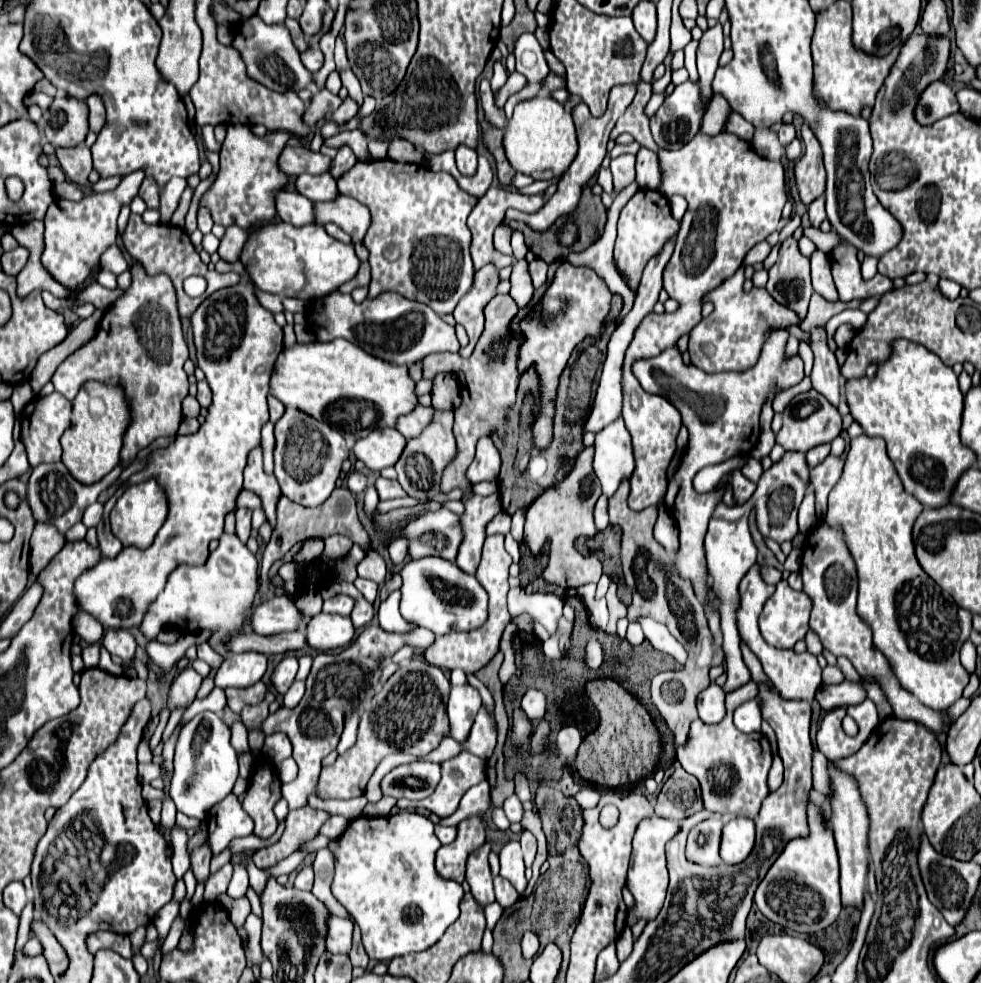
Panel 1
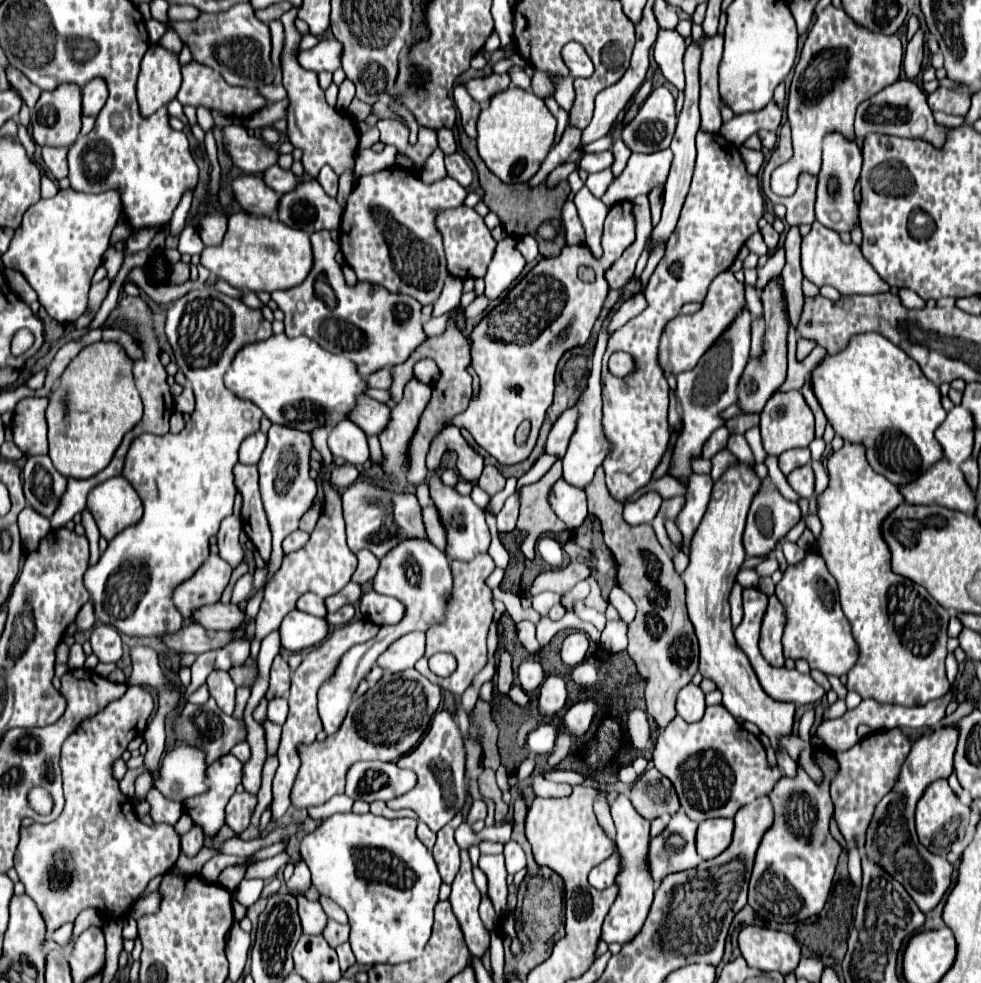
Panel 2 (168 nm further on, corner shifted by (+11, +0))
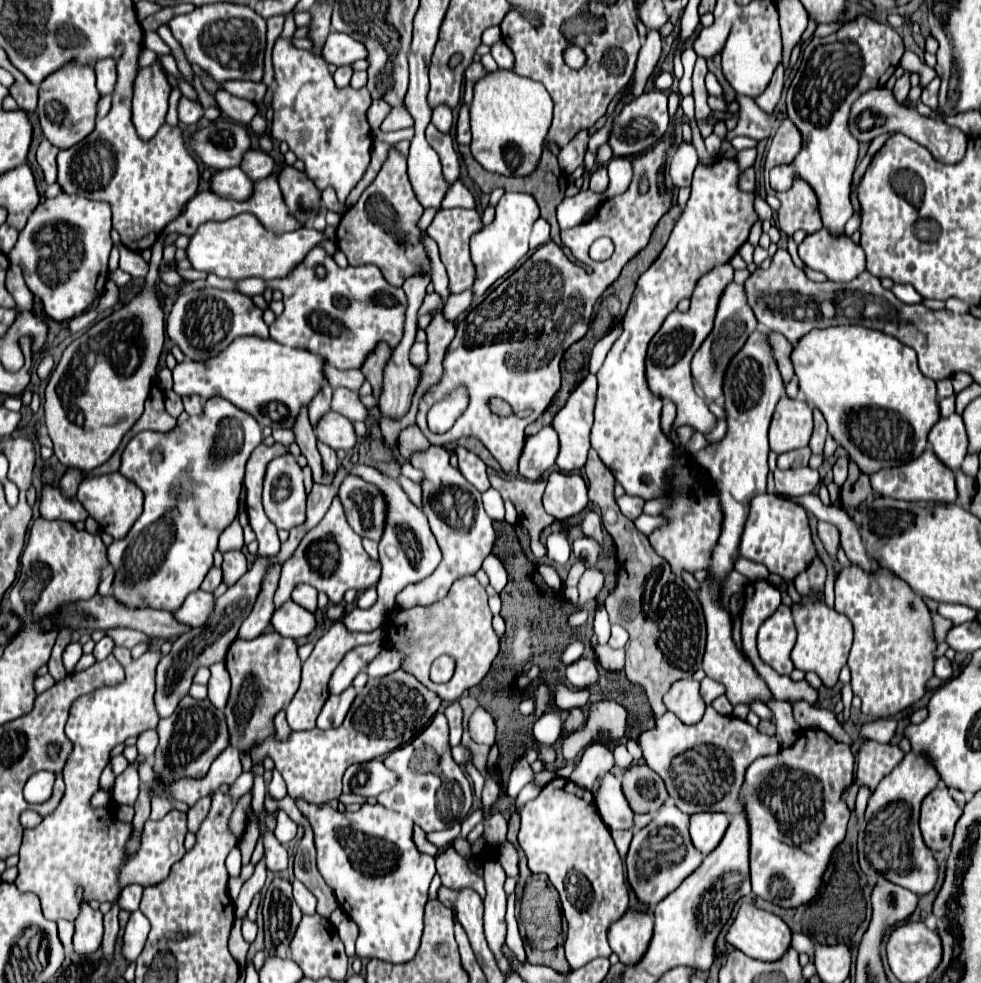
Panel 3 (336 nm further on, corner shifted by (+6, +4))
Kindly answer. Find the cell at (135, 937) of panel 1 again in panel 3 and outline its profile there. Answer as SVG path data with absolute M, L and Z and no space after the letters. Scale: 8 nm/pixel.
M141 911L131 913L129 923L125 927L125 935L123 935L123 955L129 963L141 955L143 945L147 941L147 933L149 933L147 917Z

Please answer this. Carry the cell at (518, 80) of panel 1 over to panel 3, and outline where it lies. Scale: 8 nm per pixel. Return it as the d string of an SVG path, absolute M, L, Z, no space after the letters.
M473 61L469 67L467 67L467 71L465 71L465 79L467 79L467 83L465 83L465 103L471 103L473 101L473 87L475 87L475 83L479 81L479 79L483 79L485 75L487 75L489 71L479 63L479 61Z

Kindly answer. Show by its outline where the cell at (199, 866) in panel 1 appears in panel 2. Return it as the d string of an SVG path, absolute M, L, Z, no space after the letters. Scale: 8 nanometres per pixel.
M194 825L186 835L182 835L182 851L188 857L196 855L202 849L202 843L204 843L204 833L200 825Z

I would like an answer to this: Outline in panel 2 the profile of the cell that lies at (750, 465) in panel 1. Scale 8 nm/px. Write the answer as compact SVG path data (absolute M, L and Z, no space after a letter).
M722 449L722 451L718 451L710 461L712 461L712 471L710 471L710 475L712 475L714 481L718 481L720 475L722 475L722 471L726 471L726 467L736 461L736 457L734 457L728 449Z

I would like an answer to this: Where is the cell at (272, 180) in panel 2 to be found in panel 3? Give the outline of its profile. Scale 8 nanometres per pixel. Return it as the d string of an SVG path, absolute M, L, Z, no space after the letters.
M251 149L251 153L247 153L247 157L243 157L241 169L247 173L247 177L251 177L251 181L261 181L273 173L275 161L269 153Z

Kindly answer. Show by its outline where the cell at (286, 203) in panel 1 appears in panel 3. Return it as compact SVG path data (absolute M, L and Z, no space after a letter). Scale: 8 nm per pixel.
M239 167L225 169L211 177L211 191L227 199L247 201L253 195L253 181Z

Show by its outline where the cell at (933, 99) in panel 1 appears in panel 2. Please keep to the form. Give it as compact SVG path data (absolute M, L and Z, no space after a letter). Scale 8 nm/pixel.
M900 79L894 85L888 85L886 89L882 89L874 97L858 105L856 123L854 123L856 139L864 139L870 133L882 133L882 135L898 135L898 137L908 137L908 139L922 139L938 149L940 145L944 145L948 129L934 121L932 111L925 101L926 98L926 93L920 87L916 87L914 81Z

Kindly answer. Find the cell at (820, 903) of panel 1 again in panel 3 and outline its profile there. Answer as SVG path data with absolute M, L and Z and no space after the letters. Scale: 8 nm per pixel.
M805 729L793 747L779 751L779 757L761 757L749 765L743 797L747 797L745 809L751 817L751 885L757 897L783 909L795 909L819 895L831 857L845 839L849 809L843 805L841 791L853 781L853 763L849 745L835 741L821 729Z

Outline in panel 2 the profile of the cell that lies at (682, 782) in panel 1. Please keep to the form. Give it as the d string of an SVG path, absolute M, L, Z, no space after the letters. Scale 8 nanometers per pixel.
M648 767L630 789L634 809L648 821L660 815L674 815L680 809L672 783L656 769Z

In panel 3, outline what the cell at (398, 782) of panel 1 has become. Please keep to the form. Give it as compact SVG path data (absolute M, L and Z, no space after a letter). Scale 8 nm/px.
M381 759L353 763L347 767L343 775L343 793L363 795L363 797L377 797L383 791L389 791L399 781L397 773L385 767Z

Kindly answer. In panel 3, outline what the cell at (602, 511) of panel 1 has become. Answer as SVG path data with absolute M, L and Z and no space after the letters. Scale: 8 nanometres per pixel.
M551 471L547 479L547 489L543 495L543 507L547 513L565 521L587 507L587 483L581 475Z

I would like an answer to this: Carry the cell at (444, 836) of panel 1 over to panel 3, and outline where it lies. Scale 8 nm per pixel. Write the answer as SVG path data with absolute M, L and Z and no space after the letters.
M415 825L415 845L417 845L417 849L421 849L427 855L437 855L437 849L439 849L437 845L433 845L427 839L427 833L421 827L417 827L417 825Z

